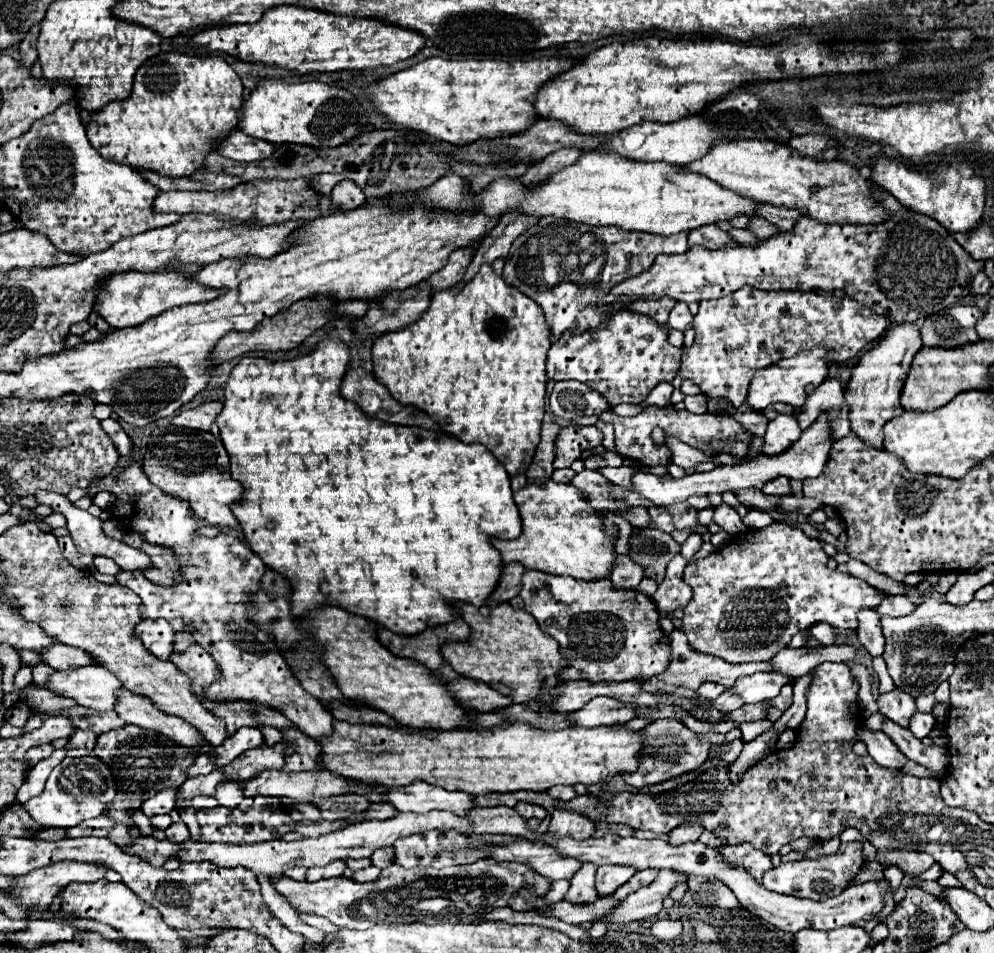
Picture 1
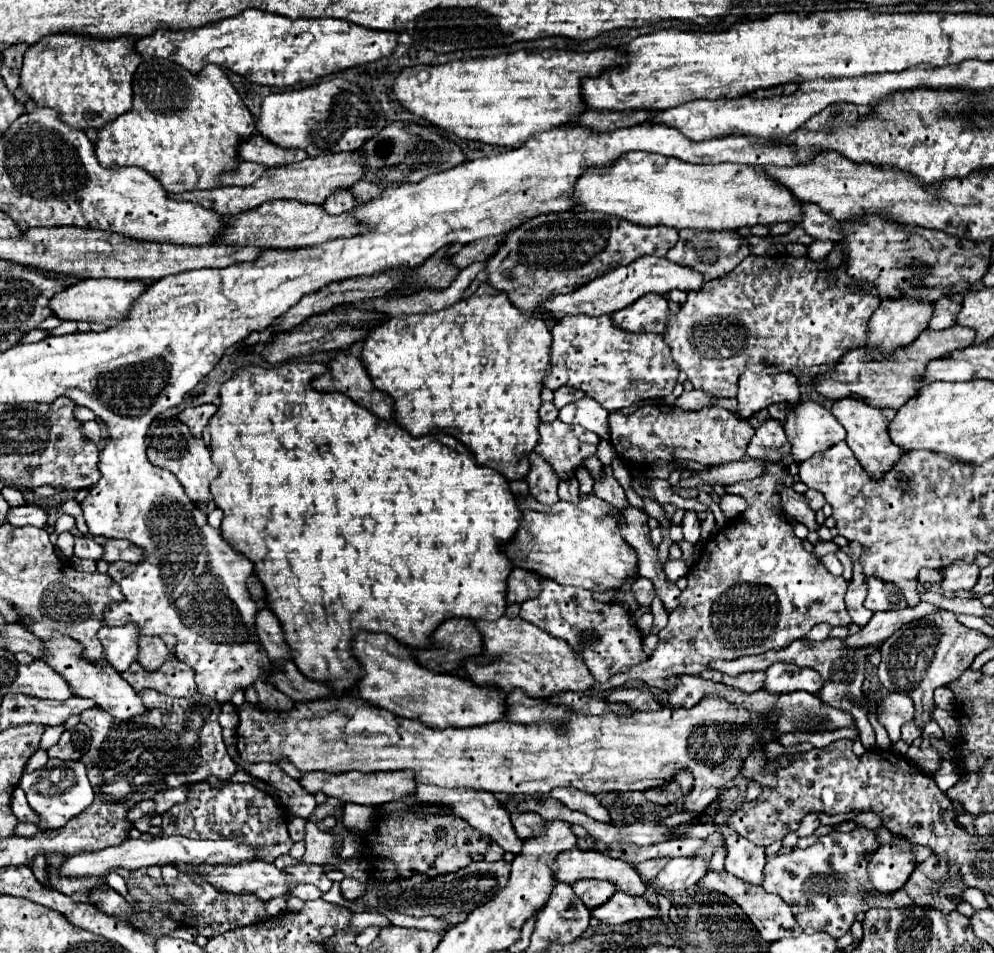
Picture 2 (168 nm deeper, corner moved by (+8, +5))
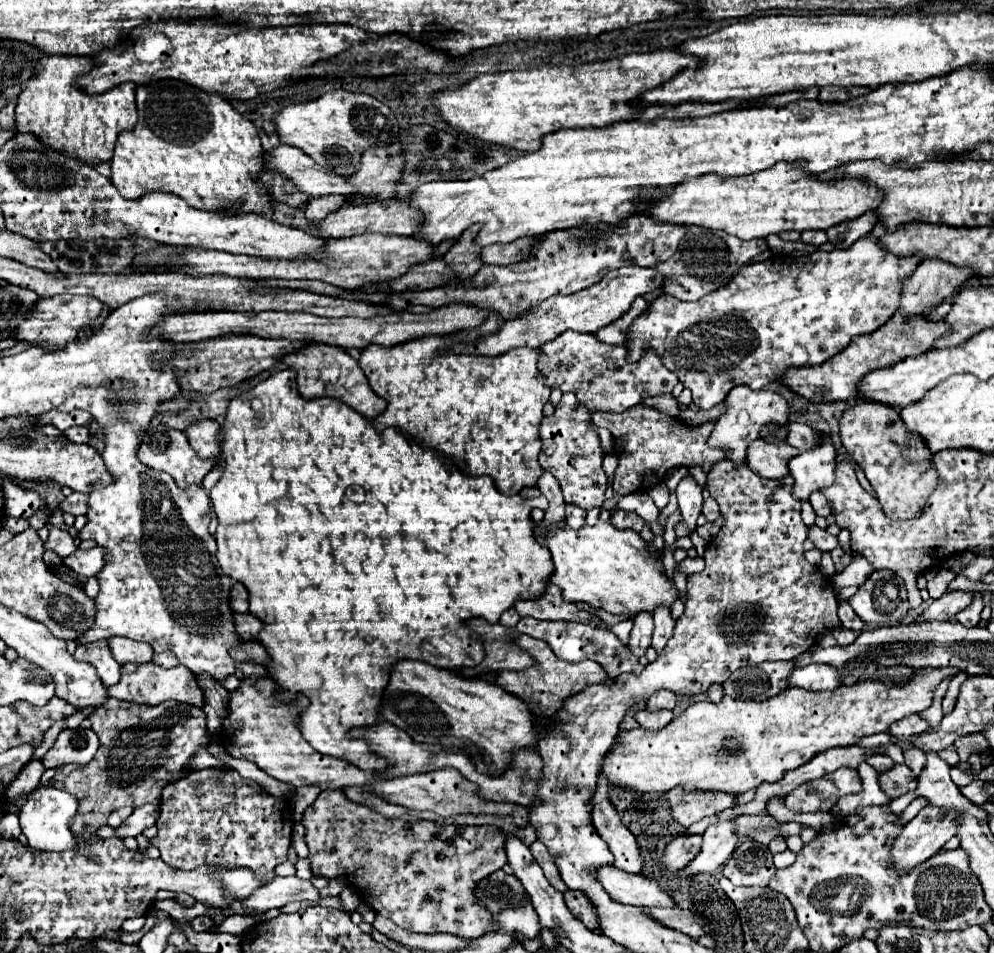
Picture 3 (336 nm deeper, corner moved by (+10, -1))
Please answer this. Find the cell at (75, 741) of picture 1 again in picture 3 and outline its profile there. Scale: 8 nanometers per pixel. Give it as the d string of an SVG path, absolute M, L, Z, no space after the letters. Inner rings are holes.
M64 729L54 741L52 749L44 755L42 763L46 769L60 767L66 763L88 763L98 749L98 737L92 729Z

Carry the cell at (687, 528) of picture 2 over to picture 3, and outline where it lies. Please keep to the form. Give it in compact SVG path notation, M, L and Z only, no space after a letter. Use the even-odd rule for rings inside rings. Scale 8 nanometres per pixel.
M692 475L684 477L676 487L678 507L682 511L682 519L688 523L690 531L696 529L696 519L702 511L702 487L696 483Z

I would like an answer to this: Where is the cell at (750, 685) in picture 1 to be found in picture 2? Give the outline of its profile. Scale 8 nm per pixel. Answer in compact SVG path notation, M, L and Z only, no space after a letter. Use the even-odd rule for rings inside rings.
M774 663L764 673L764 691L768 693L816 693L818 689L822 689L822 677L808 667L798 667L792 663Z

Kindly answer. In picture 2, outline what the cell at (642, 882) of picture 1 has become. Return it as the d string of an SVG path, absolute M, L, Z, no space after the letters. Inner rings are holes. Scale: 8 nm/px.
M664 857L664 859L650 859L650 861L638 863L638 873L640 873L642 881L644 881L646 885L650 885L650 881L658 875L658 871L660 871L666 863L668 863L666 857Z

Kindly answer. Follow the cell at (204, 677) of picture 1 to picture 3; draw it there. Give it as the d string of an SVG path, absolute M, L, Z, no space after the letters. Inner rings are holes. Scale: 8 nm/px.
M112 637L110 641L110 651L114 653L114 659L118 659L118 663L150 663L152 661L152 647L146 643L138 643L132 639L124 639L124 637Z

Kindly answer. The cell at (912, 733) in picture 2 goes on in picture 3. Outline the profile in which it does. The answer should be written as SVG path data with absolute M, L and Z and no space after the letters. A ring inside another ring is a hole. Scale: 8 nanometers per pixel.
M908 749L908 751L904 751L904 757L906 757L906 765L914 771L914 777L918 779L918 775L922 773L922 767L926 765L924 751L920 751L920 749Z

